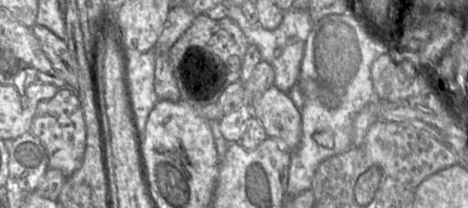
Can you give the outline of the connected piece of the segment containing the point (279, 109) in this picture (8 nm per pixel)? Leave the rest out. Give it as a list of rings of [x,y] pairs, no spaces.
[[[275,85],[250,99],[252,117],[255,116],[264,127],[267,137],[281,139],[290,151],[297,148],[302,135],[301,112],[293,101]]]

